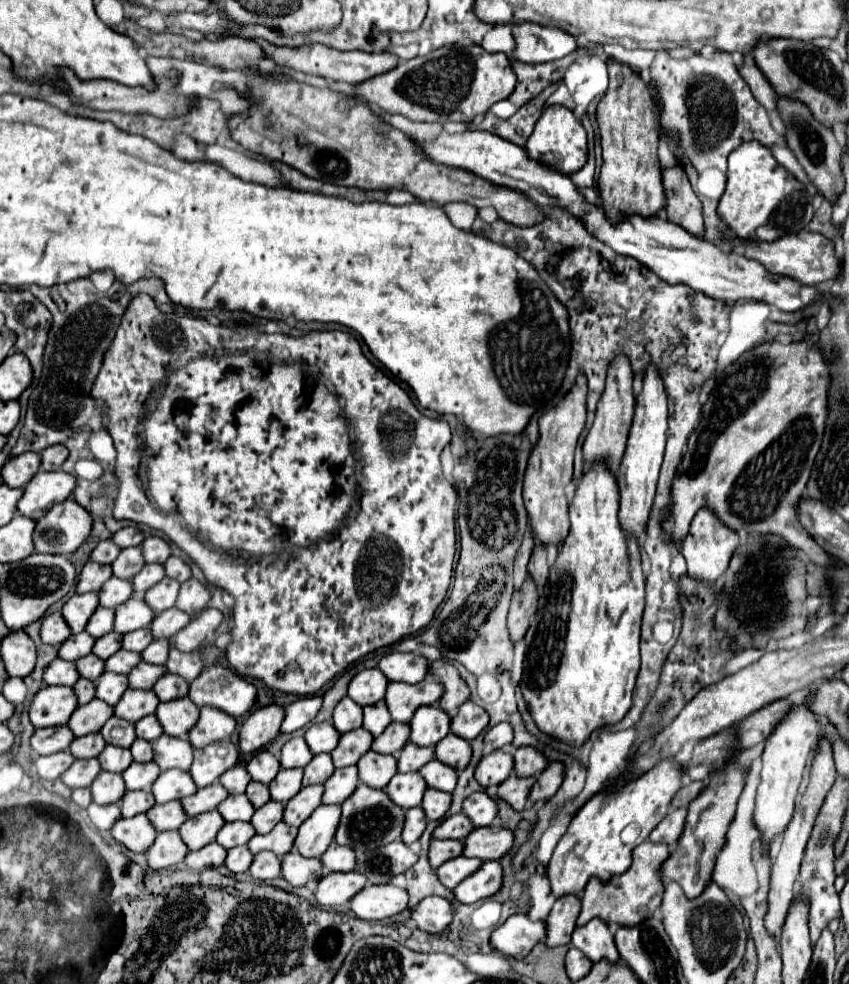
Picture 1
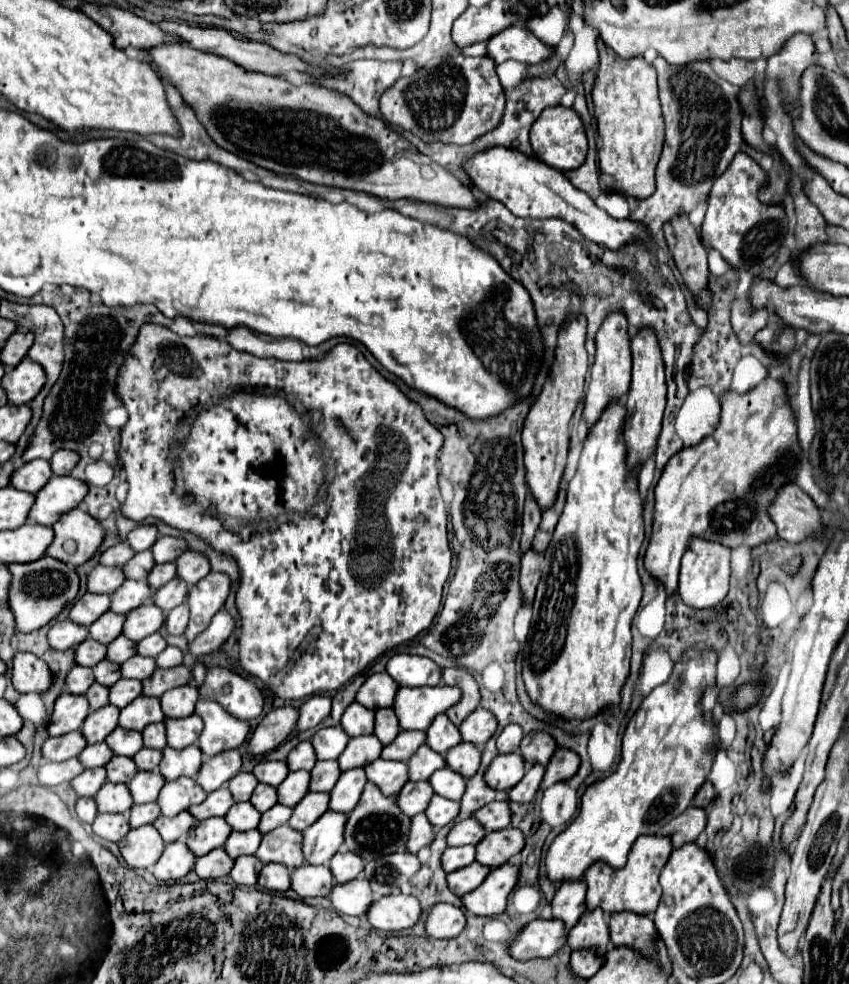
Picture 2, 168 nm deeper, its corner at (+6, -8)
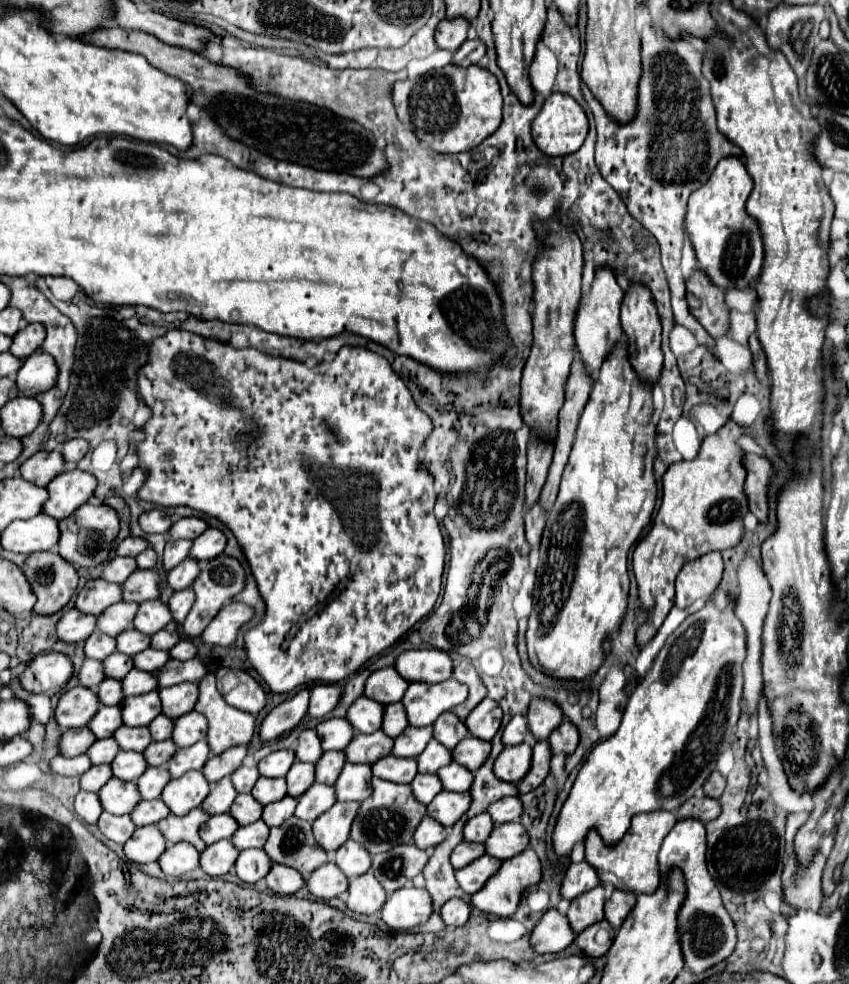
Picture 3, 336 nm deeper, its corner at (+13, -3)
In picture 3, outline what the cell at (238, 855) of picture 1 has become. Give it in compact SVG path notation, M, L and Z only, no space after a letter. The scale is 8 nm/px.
M260 848L242 850L238 860L236 860L236 864L234 864L234 870L236 870L236 874L238 874L238 878L242 882L254 884L254 882L262 880L268 874L270 858Z

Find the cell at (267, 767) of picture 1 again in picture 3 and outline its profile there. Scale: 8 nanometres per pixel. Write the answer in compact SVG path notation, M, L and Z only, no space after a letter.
M278 750L268 754L266 758L262 758L258 762L258 770L260 776L268 776L268 778L278 778L278 776L286 776L286 772L290 770L292 762L296 760L294 750Z

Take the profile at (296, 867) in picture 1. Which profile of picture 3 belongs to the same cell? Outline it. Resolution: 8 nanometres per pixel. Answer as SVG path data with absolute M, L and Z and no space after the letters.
M328 862L328 864L316 868L306 878L306 888L312 896L316 896L320 900L328 900L334 896L342 896L342 892L346 892L348 878L342 874L342 870L336 864Z

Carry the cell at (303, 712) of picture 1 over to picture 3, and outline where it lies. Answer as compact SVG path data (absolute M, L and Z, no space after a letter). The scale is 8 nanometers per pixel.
M318 684L310 690L310 704L308 704L308 716L310 718L322 718L326 716L336 702L340 700L342 688L340 686L328 686L328 684Z

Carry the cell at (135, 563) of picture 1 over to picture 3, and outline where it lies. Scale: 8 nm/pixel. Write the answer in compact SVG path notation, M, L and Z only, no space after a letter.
M148 548L136 556L138 568L154 568L156 562L158 562L158 558L156 558L156 552L152 548Z

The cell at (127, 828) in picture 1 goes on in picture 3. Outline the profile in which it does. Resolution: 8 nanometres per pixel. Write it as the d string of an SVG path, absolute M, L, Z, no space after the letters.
M152 824L152 826L142 826L134 830L132 838L124 844L124 856L130 862L144 864L144 862L158 860L164 848L166 848L166 840L160 834L160 830Z

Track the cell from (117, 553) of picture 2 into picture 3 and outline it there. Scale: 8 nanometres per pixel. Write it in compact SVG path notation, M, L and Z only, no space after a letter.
M126 538L126 540L122 540L122 542L116 546L114 554L116 554L116 556L136 556L136 554L140 554L146 546L148 546L148 542L146 542L144 538Z

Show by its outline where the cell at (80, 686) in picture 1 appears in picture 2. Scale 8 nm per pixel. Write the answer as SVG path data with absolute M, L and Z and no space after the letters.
M99 683L91 685L91 689L87 691L87 699L91 703L91 711L97 711L97 709L105 707L109 703L109 687L103 687Z

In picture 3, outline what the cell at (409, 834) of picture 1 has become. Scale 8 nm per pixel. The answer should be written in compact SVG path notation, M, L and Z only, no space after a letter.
M424 816L422 822L420 822L420 826L418 826L416 832L414 832L414 844L416 844L418 848L422 848L422 850L436 846L436 844L442 842L444 838L446 838L446 828L440 826L440 824L438 824L434 818L430 818L430 816Z

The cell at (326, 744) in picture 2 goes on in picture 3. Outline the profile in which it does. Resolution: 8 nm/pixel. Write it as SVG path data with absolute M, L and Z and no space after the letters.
M328 718L316 726L316 734L320 734L322 750L328 752L328 750L344 750L352 740L354 730L352 726L348 726L346 718Z

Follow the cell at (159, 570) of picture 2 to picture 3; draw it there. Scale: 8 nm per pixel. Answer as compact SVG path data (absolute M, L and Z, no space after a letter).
M180 540L180 542L168 542L164 548L164 556L162 556L162 568L164 572L170 572L174 566L178 566L190 550L192 542L190 540Z

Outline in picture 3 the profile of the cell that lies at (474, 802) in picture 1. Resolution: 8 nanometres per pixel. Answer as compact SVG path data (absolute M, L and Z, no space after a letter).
M518 796L502 798L502 800L494 802L494 804L488 808L488 814L492 816L492 822L494 822L494 824L504 824L504 822L520 820L522 802L520 802Z

